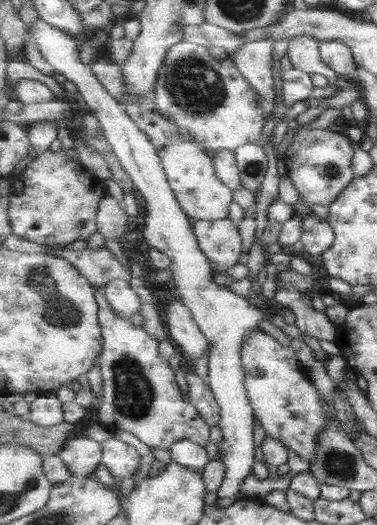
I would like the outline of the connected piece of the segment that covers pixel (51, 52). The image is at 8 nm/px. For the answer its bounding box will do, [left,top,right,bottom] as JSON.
[31,18,320,499]

